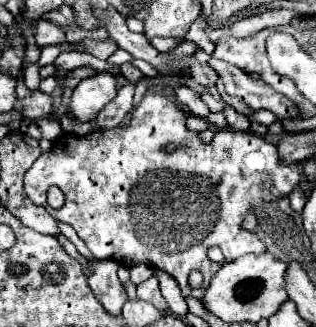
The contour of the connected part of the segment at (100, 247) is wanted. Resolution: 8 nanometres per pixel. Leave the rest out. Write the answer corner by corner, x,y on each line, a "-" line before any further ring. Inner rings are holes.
145,92
143,100
133,108
127,126
93,130
85,136
65,138
63,134
25,174
25,192
33,204
43,206
55,220
71,224
95,258
115,260
127,268
135,264
159,268
179,282
185,298
193,296
203,302
203,294
209,288
211,278
221,268
219,262
211,262
207,258
207,248
213,244
219,246
225,262
245,254
265,252
265,242
261,242
257,234
241,230
243,218
263,202
285,198
299,186
299,182
299,166
283,162
277,146
269,144
261,136
239,130
217,130
213,142
203,142
199,132
185,126
185,114
171,98
157,92
-
169,142
181,142
183,146
175,152
167,152
165,146
-
49,186
59,186
65,194
65,204
59,210
53,210
47,204
-
193,270
199,270
205,278
203,286
197,290
191,290
187,282

